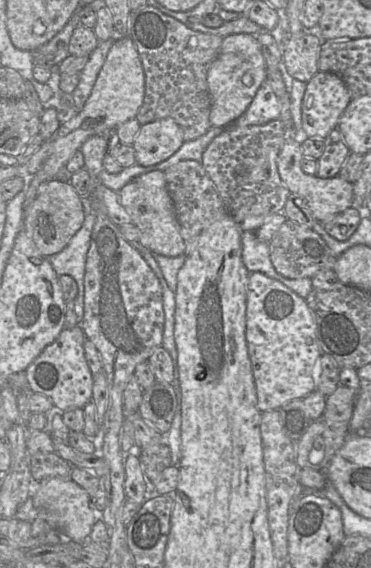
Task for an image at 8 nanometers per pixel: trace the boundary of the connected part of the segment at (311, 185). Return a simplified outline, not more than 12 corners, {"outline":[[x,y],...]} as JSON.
{"outline":[[302,135],[287,136],[278,172],[325,223],[354,205],[353,183],[306,174]]}

